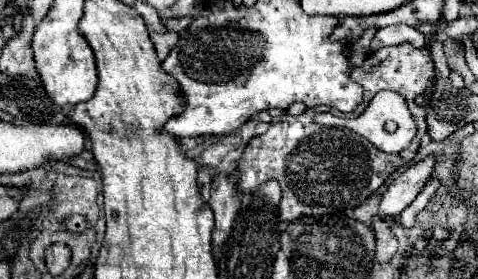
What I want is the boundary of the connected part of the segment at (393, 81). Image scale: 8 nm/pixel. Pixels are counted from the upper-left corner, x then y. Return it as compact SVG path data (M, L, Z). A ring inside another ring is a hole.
M410 45L384 47L378 51L372 51L364 63L366 65L362 65L362 67L354 67L354 65L350 67L350 71L352 71L350 79L360 85L366 85L364 99L370 99L372 93L378 93L382 89L390 89L390 91L400 93L402 97L408 97L408 109L410 109L414 121L422 123L422 135L424 135L426 133L426 109L416 103L416 95L422 95L426 89L434 87L434 63L430 59L430 53L414 49Z

